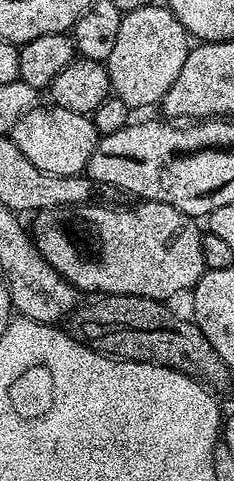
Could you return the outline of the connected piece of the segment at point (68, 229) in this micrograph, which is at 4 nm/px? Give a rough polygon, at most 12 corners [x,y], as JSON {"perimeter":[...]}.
{"perimeter":[[167,203],[47,209],[31,240],[82,294],[165,303],[206,271]]}

